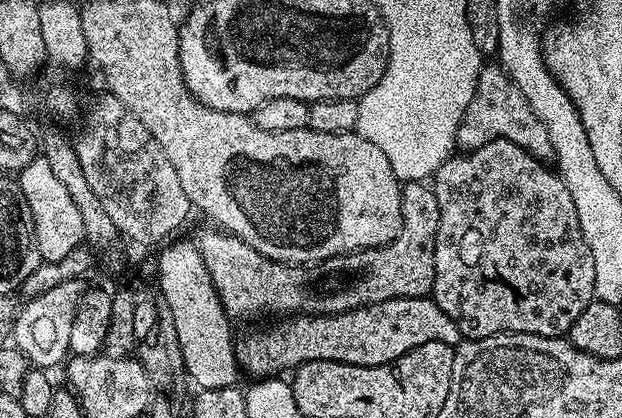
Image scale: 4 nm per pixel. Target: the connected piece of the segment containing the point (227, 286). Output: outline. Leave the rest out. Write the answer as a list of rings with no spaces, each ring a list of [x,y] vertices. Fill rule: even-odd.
[[[408,182],[402,188],[402,230],[394,242],[390,242],[381,248],[361,248],[359,252],[347,252],[344,256],[335,256],[329,260],[319,260],[316,264],[281,264],[278,260],[272,260],[268,256],[263,256],[258,250],[254,250],[249,244],[244,244],[232,235],[223,230],[212,230],[216,232],[204,232],[198,239],[198,247],[202,258],[205,260],[206,270],[209,271],[210,278],[213,280],[213,286],[216,287],[218,298],[222,306],[228,312],[233,321],[248,320],[251,316],[260,316],[263,312],[284,312],[280,314],[307,314],[309,316],[333,316],[339,312],[349,312],[355,308],[365,308],[378,302],[387,300],[397,300],[398,298],[414,298],[415,296],[427,297],[434,286],[434,242],[438,238],[438,198],[434,190],[424,182]]]

